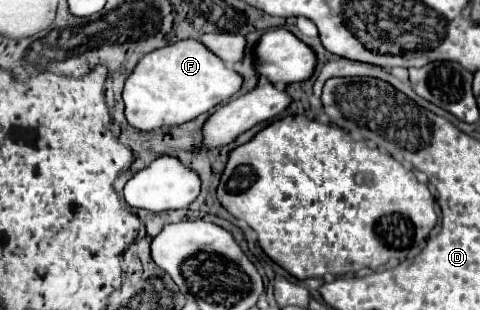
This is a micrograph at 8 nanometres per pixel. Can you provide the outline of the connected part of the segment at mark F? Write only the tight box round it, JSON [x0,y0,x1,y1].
[123,39,243,131]

